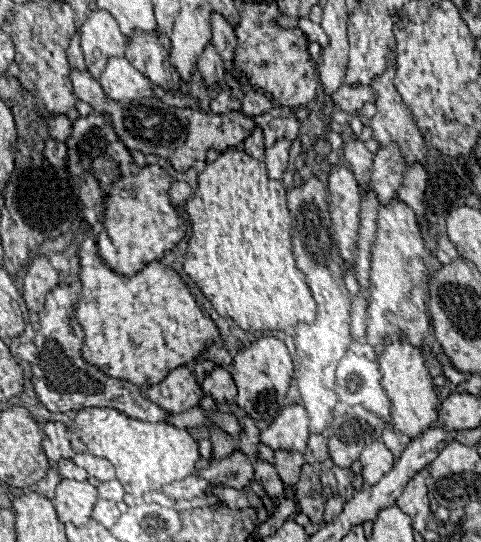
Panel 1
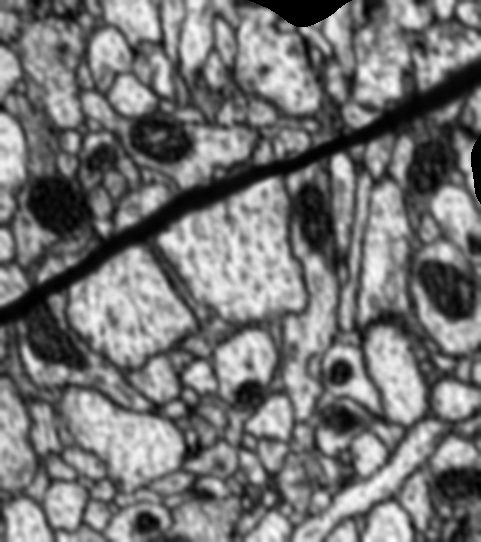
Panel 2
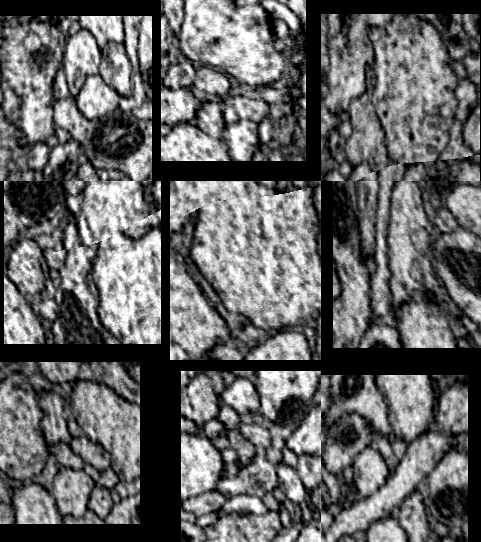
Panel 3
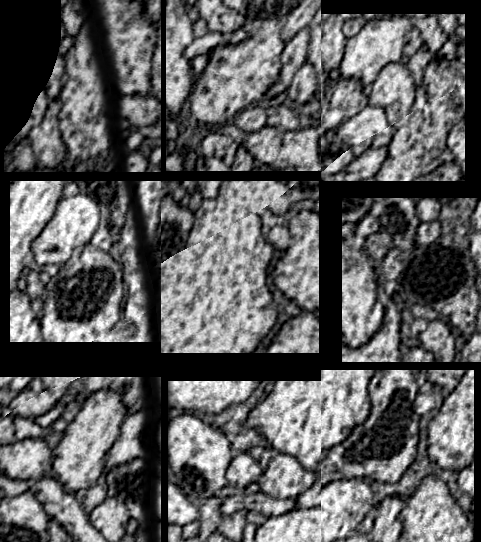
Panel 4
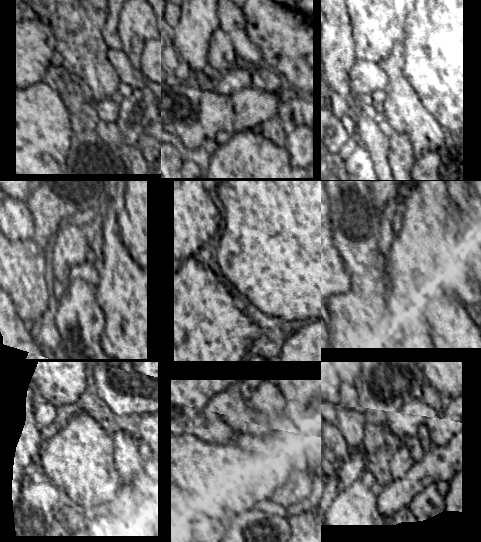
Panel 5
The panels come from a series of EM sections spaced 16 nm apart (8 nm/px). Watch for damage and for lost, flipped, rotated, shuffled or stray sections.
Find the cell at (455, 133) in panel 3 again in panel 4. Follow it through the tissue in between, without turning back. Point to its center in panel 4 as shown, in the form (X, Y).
(47, 142)

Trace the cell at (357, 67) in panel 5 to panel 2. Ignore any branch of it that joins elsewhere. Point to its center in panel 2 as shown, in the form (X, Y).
(353, 117)

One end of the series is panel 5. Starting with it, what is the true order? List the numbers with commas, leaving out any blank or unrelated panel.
5, 4, 1, 2, 3

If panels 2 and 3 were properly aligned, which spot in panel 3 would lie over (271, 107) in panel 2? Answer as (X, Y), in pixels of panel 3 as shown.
(223, 77)

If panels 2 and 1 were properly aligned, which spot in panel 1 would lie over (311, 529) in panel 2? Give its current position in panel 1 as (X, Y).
(325, 537)

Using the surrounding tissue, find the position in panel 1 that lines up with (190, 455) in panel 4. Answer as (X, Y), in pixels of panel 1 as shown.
(270, 377)

